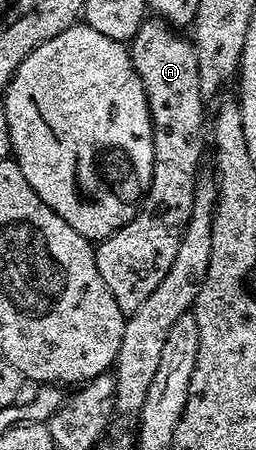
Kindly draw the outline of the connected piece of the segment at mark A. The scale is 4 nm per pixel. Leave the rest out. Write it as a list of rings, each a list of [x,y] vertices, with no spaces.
[[[148,17],[140,23],[137,33],[129,40],[131,64],[141,77],[141,85],[145,85],[149,101],[153,125],[153,177],[138,213],[128,223],[121,225],[117,233],[98,240],[95,247],[97,273],[101,273],[105,285],[109,285],[109,293],[113,293],[113,301],[117,301],[124,316],[133,314],[144,301],[149,301],[153,289],[157,289],[165,273],[169,273],[169,265],[173,265],[173,257],[177,257],[177,245],[181,245],[183,227],[189,225],[189,213],[193,213],[193,193],[201,178],[199,162],[203,159],[203,135],[205,139],[205,97],[199,84],[194,42],[190,38],[182,39],[179,35],[182,34],[170,23],[165,23],[158,17]]]

